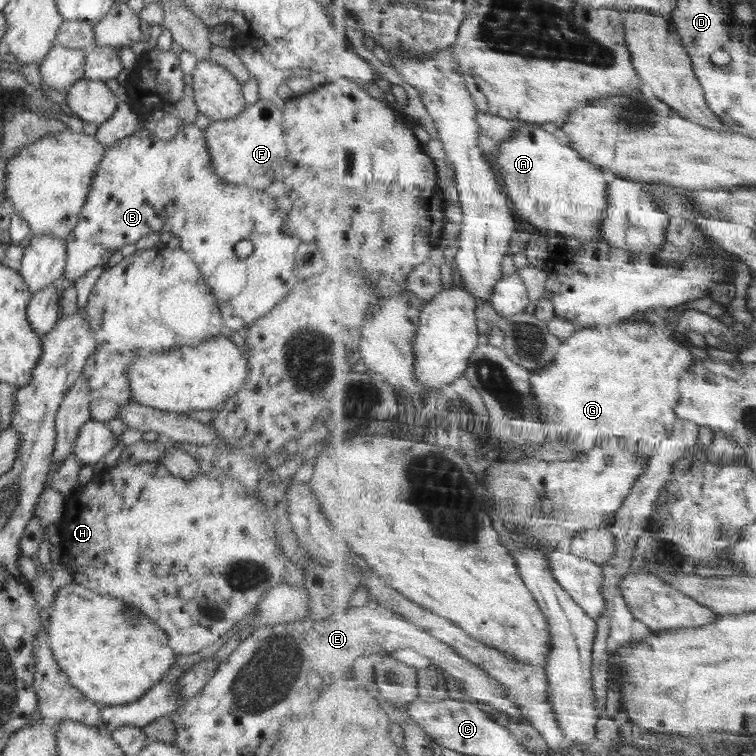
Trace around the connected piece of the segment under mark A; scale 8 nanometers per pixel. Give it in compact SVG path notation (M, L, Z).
M525 124L507 141L500 142L497 157L493 160L496 171L504 177L507 194L517 212L529 224L552 234L562 234L578 239L581 244L603 240L603 220L606 219L610 201L612 178L606 171L585 160L575 147L562 144L554 133L539 124Z

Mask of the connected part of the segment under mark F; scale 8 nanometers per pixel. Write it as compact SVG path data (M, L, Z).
M258 99L234 118L212 121L204 130L204 138L212 159L214 172L226 183L266 188L282 180L282 170L288 151L281 130L281 110L269 100Z

